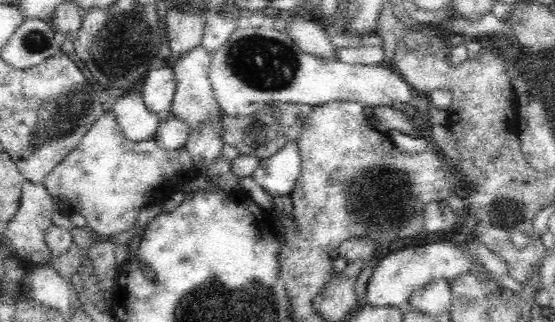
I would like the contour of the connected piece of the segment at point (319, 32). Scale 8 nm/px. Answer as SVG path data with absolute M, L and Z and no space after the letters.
M312 16L298 19L292 17L286 24L286 34L299 46L301 52L321 59L337 59L338 50L331 43L321 20Z

